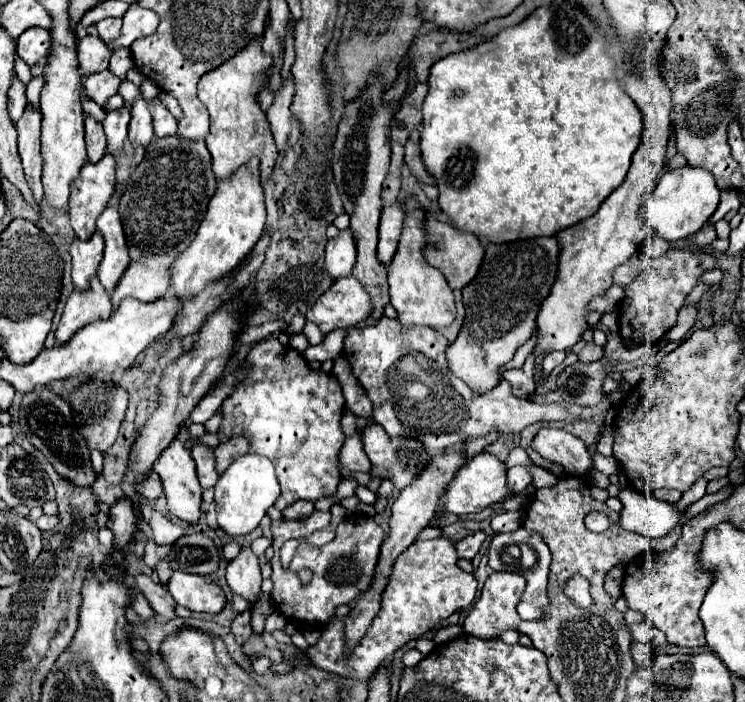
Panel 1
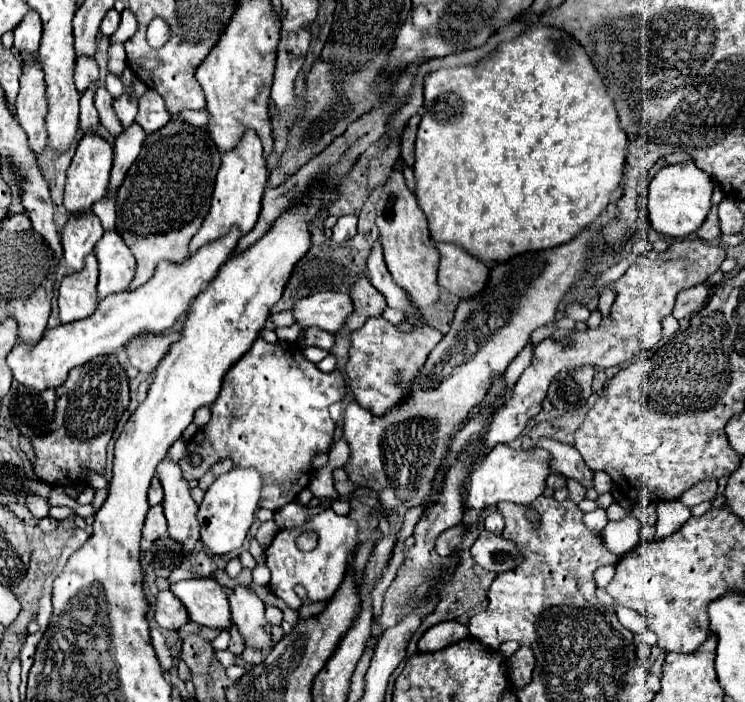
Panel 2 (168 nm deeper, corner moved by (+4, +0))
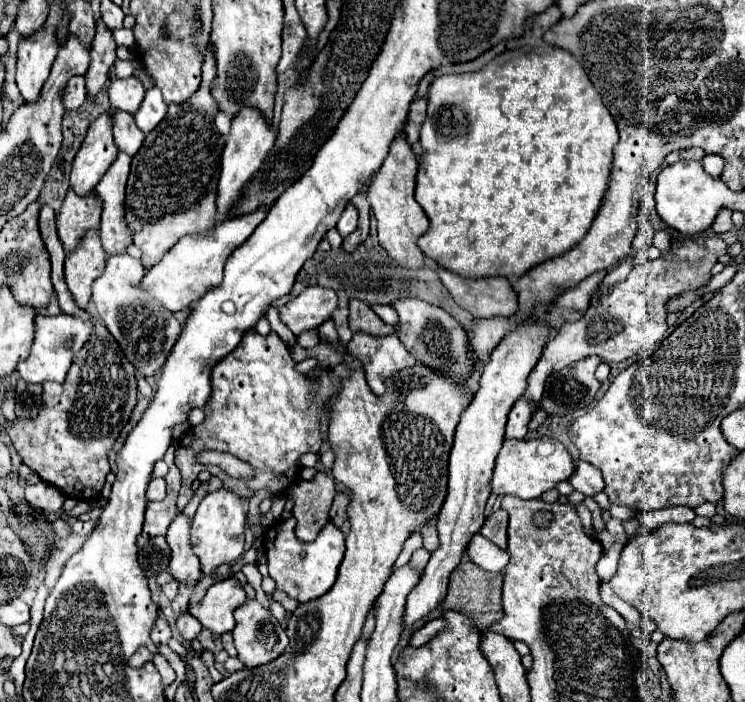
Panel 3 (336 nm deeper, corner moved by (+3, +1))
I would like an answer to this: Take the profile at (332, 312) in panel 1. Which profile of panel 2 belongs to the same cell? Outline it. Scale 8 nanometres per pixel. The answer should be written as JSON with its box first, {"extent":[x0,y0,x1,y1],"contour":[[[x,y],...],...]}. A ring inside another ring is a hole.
{"extent":[293,292,353,334],"contour":[[[317,292],[313,296],[301,298],[293,306],[293,316],[301,328],[317,326],[331,334],[337,334],[347,316],[353,312],[353,302],[345,292]]]}

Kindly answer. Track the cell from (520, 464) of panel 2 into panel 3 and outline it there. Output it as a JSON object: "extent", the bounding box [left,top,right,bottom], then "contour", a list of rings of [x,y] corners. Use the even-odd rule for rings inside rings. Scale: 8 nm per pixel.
{"extent":[492,437,574,499],"contour":[[[538,437],[530,441],[504,441],[492,479],[492,491],[496,495],[516,495],[520,499],[538,499],[544,491],[554,489],[560,481],[574,475],[574,459],[566,447],[552,437]]]}

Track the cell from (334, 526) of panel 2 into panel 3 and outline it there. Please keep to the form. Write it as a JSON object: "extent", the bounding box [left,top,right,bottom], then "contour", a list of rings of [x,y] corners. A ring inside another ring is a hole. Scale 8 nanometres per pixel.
{"extent":[264,517,344,603],"contour":[[[294,517],[272,525],[264,535],[264,551],[268,559],[270,577],[276,581],[276,589],[288,593],[298,603],[306,603],[310,599],[322,597],[334,585],[336,571],[344,557],[344,533],[338,527],[334,527],[332,523],[326,523],[314,541],[304,543],[294,535],[294,527],[296,527]],[[320,547],[334,547],[334,551],[320,553]]]}

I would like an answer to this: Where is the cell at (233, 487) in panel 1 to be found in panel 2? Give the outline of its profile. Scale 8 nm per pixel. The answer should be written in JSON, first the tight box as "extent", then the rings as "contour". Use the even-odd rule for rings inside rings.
{"extent":[199,466,263,556],"contour":[[[239,466],[219,476],[209,486],[209,490],[205,492],[205,500],[199,506],[199,524],[201,540],[211,554],[219,556],[229,554],[243,544],[261,500],[261,488],[263,488],[261,472],[257,468],[239,468]]]}

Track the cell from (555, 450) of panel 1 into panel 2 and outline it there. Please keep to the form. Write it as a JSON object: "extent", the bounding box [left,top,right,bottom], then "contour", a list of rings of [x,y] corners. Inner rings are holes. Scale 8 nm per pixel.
{"extent":[535,438,593,488],"contour":[[[539,438],[535,448],[547,450],[551,454],[551,460],[549,460],[551,470],[561,472],[565,478],[579,480],[585,488],[593,486],[593,472],[585,466],[585,462],[581,460],[581,454],[573,446],[553,438]]]}

